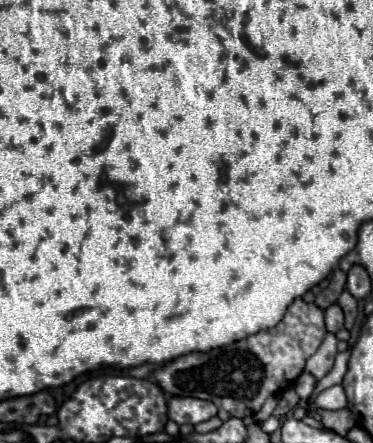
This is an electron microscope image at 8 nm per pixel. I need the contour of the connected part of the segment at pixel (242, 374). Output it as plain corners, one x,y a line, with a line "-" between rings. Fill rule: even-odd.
296,298
278,326
210,352
184,354
156,370
154,376
166,396
194,396
210,400
216,404
220,420
246,418
256,414
268,396
280,394
304,372
306,360
318,350
324,336
324,310

